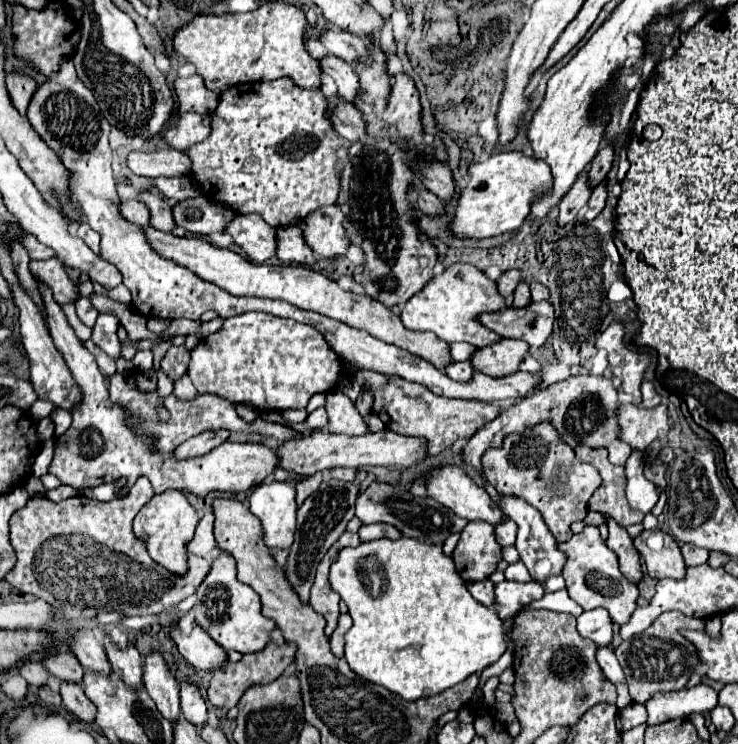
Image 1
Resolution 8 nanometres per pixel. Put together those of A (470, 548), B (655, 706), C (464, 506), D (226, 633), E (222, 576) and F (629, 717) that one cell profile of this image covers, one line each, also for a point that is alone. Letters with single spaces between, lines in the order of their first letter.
A
B
C
D E
F

